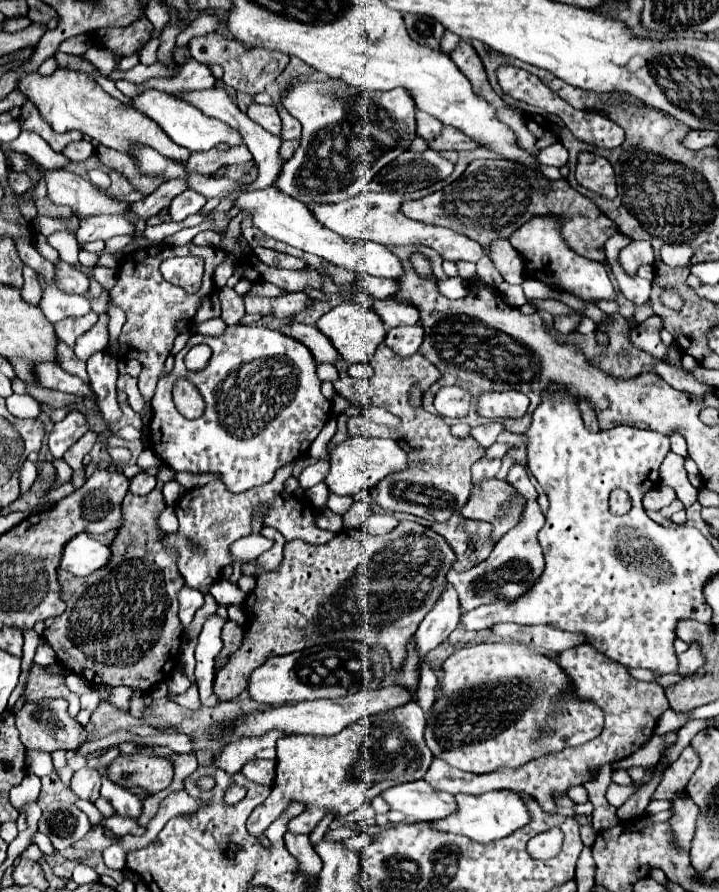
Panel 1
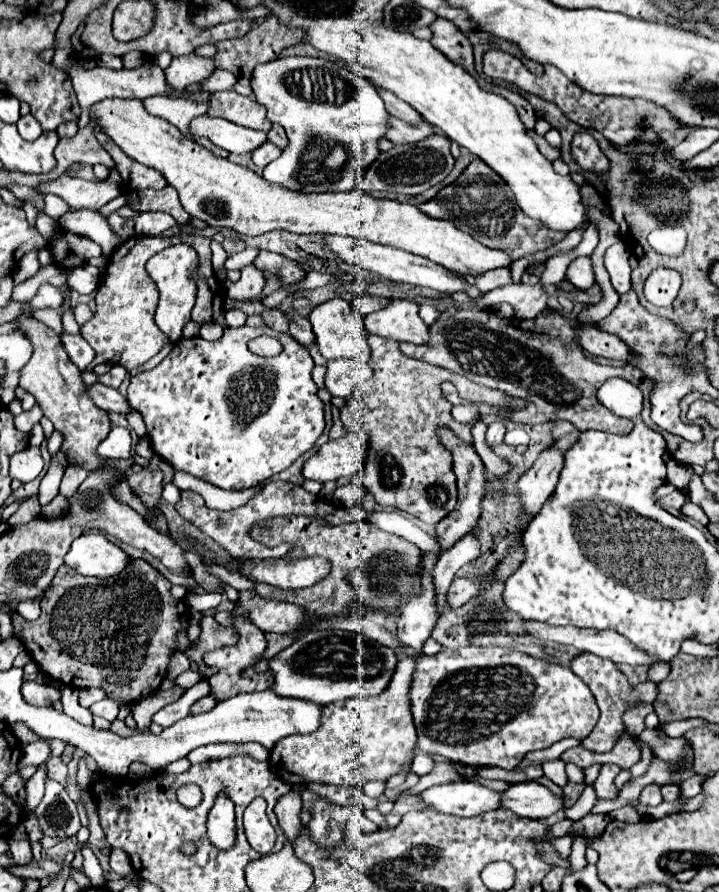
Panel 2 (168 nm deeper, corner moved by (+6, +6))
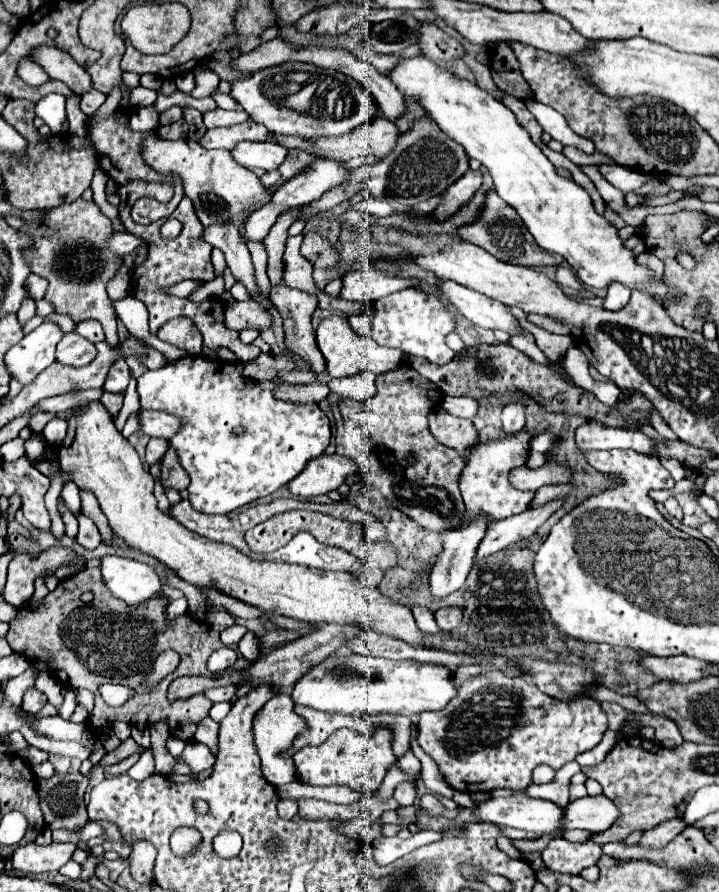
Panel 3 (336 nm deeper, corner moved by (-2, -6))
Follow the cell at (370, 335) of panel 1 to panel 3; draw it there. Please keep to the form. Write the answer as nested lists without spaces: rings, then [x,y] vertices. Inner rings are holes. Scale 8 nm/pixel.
[[[332,315],[322,319],[322,323],[316,329],[316,343],[320,353],[326,359],[326,373],[334,379],[334,377],[352,377],[360,371],[372,371],[376,375],[386,373],[388,369],[396,369],[396,365],[400,365],[400,361],[408,363],[410,357],[406,353],[400,353],[400,349],[388,349],[388,347],[380,347],[376,345],[376,341],[372,341],[372,337],[364,337],[360,333],[356,333],[344,315]]]

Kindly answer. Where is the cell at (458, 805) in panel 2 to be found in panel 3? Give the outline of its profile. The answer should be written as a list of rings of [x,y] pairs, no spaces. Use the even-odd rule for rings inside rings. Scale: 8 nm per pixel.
[[[528,795],[498,797],[498,799],[492,797],[484,803],[478,803],[474,813],[486,823],[524,829],[528,833],[536,833],[538,837],[564,831],[562,825],[564,809],[556,803],[544,799],[532,799]]]

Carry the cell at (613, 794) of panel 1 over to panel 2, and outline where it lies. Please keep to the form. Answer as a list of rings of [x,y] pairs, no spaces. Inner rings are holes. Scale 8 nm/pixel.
[[[586,785],[577,802],[565,811],[565,818],[578,821],[587,815],[598,801],[593,785]]]

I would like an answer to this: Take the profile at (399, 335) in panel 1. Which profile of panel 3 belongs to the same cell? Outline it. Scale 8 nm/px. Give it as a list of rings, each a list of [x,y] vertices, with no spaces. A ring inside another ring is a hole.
[[[408,287],[404,291],[386,295],[374,303],[374,331],[372,337],[378,345],[402,349],[408,355],[424,357],[432,363],[444,365],[454,359],[454,351],[446,345],[446,335],[454,331],[456,317],[446,309],[446,305],[436,297],[422,293],[420,289]]]

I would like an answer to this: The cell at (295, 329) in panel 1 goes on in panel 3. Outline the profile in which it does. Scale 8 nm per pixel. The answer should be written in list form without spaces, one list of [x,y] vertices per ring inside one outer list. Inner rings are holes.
[[[252,299],[240,301],[224,311],[224,325],[232,331],[244,331],[244,329],[262,331],[270,327],[270,315]]]

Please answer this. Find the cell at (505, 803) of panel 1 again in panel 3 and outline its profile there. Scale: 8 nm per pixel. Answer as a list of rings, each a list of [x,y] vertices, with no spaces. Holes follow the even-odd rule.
[[[604,795],[596,797],[582,797],[578,801],[568,803],[564,813],[566,829],[586,829],[590,833],[604,833],[608,831],[618,819],[620,809]]]

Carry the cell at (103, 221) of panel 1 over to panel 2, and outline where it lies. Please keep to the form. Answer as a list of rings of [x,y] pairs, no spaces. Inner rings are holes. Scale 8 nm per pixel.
[[[46,195],[46,207],[44,207],[44,213],[46,213],[46,215],[58,219],[58,217],[60,217],[62,213],[66,213],[66,211],[78,211],[78,209],[66,205],[66,201],[60,199],[58,195]]]

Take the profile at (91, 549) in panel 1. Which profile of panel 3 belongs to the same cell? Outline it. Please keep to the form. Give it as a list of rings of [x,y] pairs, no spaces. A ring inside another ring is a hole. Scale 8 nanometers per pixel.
[[[102,557],[102,577],[114,597],[128,605],[142,605],[152,597],[164,597],[162,581],[152,565],[126,557]]]

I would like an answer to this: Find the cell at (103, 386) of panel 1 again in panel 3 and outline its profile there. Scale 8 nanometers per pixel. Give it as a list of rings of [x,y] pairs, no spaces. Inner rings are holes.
[[[64,333],[58,347],[56,347],[56,361],[62,365],[84,367],[96,357],[94,343],[88,343],[78,333]]]

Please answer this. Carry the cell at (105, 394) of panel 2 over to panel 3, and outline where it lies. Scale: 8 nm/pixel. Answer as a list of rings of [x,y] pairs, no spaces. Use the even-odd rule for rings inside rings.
[[[140,411],[140,421],[142,421],[140,431],[146,433],[148,437],[172,439],[174,433],[178,433],[180,429],[180,419],[164,411]]]

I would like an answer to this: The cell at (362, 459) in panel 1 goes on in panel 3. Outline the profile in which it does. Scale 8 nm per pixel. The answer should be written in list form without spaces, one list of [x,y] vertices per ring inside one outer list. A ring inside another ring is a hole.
[[[320,455],[288,483],[288,489],[296,497],[324,495],[338,489],[350,473],[360,473],[360,467],[354,461],[340,455]]]

